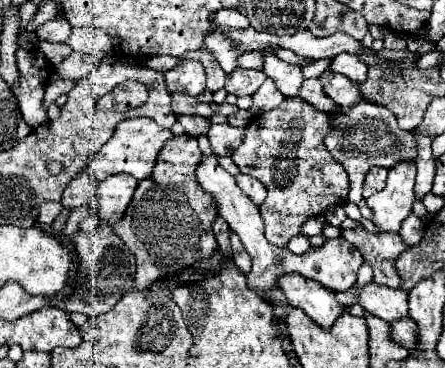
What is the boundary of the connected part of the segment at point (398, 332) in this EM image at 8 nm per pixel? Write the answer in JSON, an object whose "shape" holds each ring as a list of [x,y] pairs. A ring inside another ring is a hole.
{"shape":[[[405,317],[403,321],[395,321],[393,323],[393,341],[407,347],[409,351],[415,349],[419,343],[419,333],[417,333],[415,321],[411,321],[409,317]]]}

